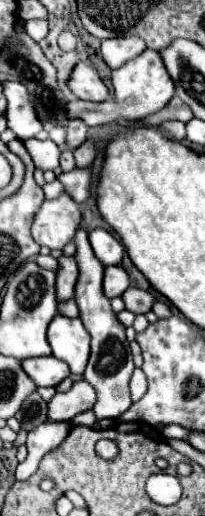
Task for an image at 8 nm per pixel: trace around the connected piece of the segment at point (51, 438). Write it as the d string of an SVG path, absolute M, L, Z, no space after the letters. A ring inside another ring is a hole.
M42 423L36 429L28 431L28 439L26 439L26 447L28 447L28 457L18 463L16 467L16 481L26 481L40 465L42 457L56 449L68 435L70 431L70 423Z

